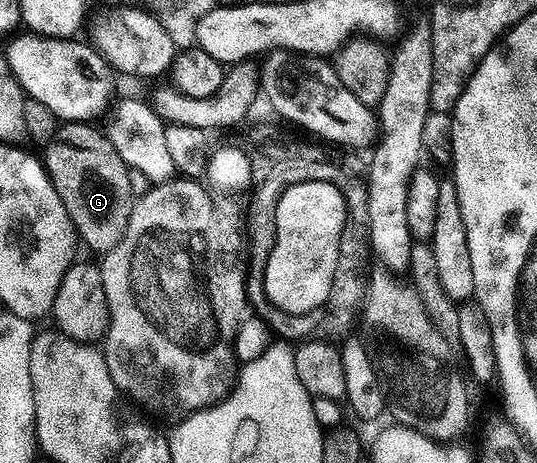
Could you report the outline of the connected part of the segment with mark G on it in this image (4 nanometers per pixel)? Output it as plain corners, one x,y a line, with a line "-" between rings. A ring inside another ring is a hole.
61,122
56,138
43,144
42,162
50,181
66,205
66,213
76,226
79,242
92,251
103,253
114,249
126,233
134,196
130,189
130,168
118,157
118,149
107,134
91,122

